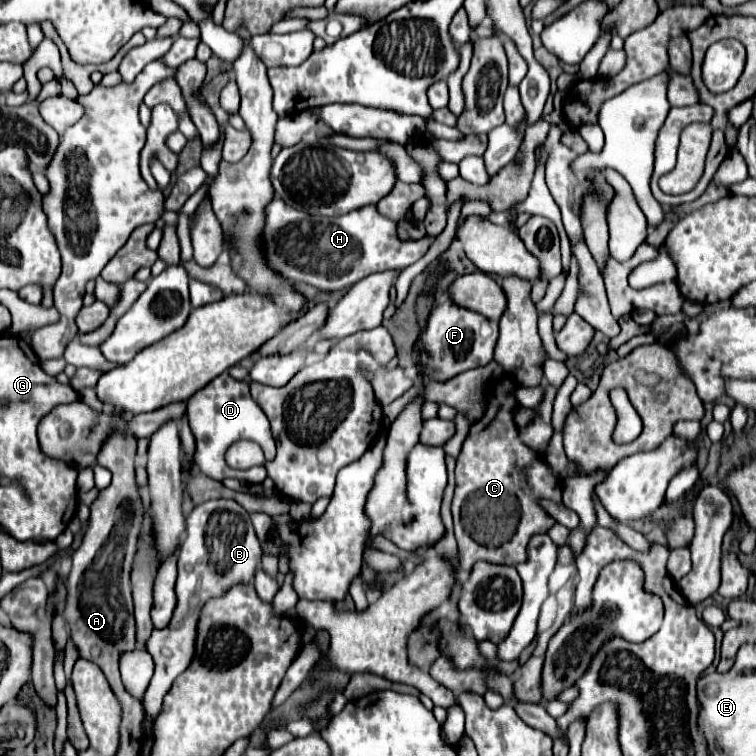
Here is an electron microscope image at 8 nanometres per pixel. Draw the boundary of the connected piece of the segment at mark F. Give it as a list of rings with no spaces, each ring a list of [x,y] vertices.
[[[446,298],[432,310],[426,332],[420,338],[420,344],[426,348],[430,356],[430,362],[426,364],[428,376],[432,380],[442,382],[470,368],[490,364],[496,340],[498,340],[498,322],[492,322],[486,316],[476,314],[474,310],[456,306],[450,298]]]

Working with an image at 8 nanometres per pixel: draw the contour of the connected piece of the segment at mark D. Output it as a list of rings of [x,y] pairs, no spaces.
[[[228,372],[220,374],[218,378],[214,378],[210,384],[206,384],[202,390],[198,390],[188,400],[186,416],[188,416],[188,424],[190,424],[190,430],[194,432],[194,440],[196,440],[194,460],[206,476],[210,476],[212,480],[236,478],[236,480],[242,480],[248,484],[264,482],[264,478],[266,478],[264,466],[254,466],[250,470],[226,470],[226,460],[224,460],[226,448],[232,442],[242,440],[242,438],[254,440],[260,446],[264,446],[266,460],[272,460],[276,456],[276,444],[274,444],[274,436],[270,432],[270,422],[268,422],[266,414],[262,412],[262,408],[258,408],[258,404],[252,400],[248,382],[238,382]]]

